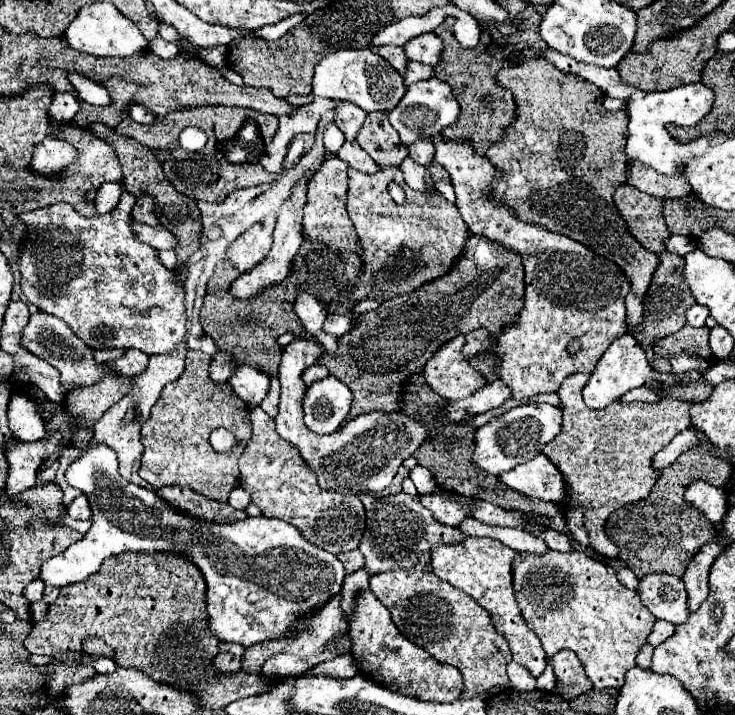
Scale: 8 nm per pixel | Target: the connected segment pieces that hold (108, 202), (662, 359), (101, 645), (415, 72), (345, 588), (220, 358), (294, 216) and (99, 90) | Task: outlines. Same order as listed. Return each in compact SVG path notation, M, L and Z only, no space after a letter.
M106 183L106 185L100 185L98 189L98 197L96 197L96 209L98 213L108 213L112 211L118 201L120 201L120 193L124 191L122 183Z
M684 325L684 329L660 339L660 343L656 343L654 369L660 373L670 373L672 371L670 357L680 353L694 353L700 359L714 361L714 353L710 351L708 345L708 335L710 335L710 327L706 325L700 329Z
M90 637L88 639L88 643L82 643L82 647L84 647L84 651L88 651L88 653L96 653L96 655L108 655L108 657L112 657L114 655L114 649L110 647L110 645L106 645L102 639L98 639L98 637Z
M408 61L408 71L406 71L406 77L404 77L404 85L412 85L412 83L418 83L418 81L426 81L434 77L434 69L424 65L424 63L416 63L416 61Z
M364 569L344 577L344 585L342 585L342 609L344 609L346 619L350 619L350 609L352 609L354 597L358 595L360 589L366 589L366 587L368 587L368 573L364 573Z
M216 353L210 365L210 377L212 381L226 381L232 375L232 369L236 367L236 363L232 363L232 357L228 353Z
M302 179L300 185L294 189L294 193L290 195L290 199L282 205L282 211L278 215L278 223L276 223L276 229L274 229L274 243L272 243L272 249L270 249L270 255L260 263L256 265L256 269L252 269L250 273L244 273L240 277L236 277L236 281L232 281L230 285L230 295L238 301L248 301L252 297L256 297L262 289L270 287L270 285L278 285L280 281L284 281L284 277L288 277L292 273L292 263L294 263L294 257L298 255L300 251L300 245L302 245L302 239L300 239L300 213L302 213L302 205L306 201L306 181Z
M72 73L70 83L76 85L82 101L90 101L92 105L108 105L110 103L108 91L104 87L100 87L98 83L94 83L92 79L86 79L86 77L80 77L78 73Z

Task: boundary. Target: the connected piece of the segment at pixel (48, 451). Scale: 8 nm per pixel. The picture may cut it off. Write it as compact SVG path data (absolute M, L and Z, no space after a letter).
M54 431L50 437L42 437L38 441L20 441L15 435L6 443L4 455L8 461L8 493L22 493L24 489L30 489L36 483L38 469L46 457L50 457L56 449L62 445L62 433Z

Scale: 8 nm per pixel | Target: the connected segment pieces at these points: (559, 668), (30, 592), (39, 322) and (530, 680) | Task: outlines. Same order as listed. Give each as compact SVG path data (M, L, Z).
M568 649L560 651L552 657L552 665L554 665L554 673L558 677L558 683L562 685L560 695L564 699L572 699L592 687L592 681L586 677L584 667L578 661L576 653L572 653Z
M36 579L32 581L28 587L26 587L26 597L28 597L28 603L36 603L42 599L42 591L44 591L46 583L42 579Z
M44 311L32 313L28 325L24 327L22 339L28 351L36 353L38 357L44 357L44 361L48 361L52 367L60 371L60 383L66 387L66 391L78 387L92 387L104 377L120 377L120 373L114 371L114 367L110 367L108 363L98 363L94 359L94 351L80 337L76 337L76 333L62 319L50 313Z
M510 661L508 663L508 677L512 687L516 687L518 691L530 691L536 689L536 677L532 677L530 671L526 671L522 665Z

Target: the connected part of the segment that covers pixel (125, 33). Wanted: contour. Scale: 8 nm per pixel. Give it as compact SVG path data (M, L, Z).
M88 5L80 9L64 35L72 49L94 57L130 57L146 49L146 39L144 35L140 35L140 29L132 21L122 17L122 13L112 5Z

